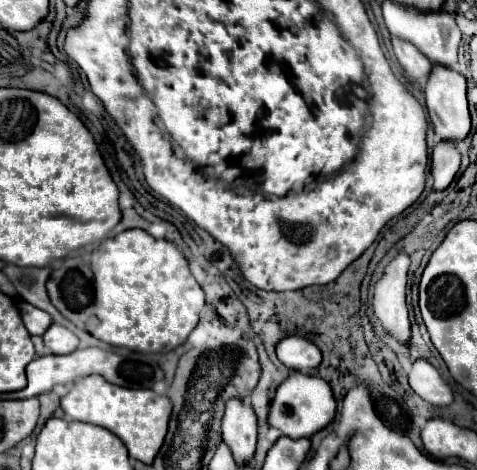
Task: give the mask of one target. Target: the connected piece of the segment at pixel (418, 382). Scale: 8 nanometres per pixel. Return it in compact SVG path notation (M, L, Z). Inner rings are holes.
M416 360L408 376L412 390L434 406L450 406L454 402L452 388L442 380L438 370L428 360Z

